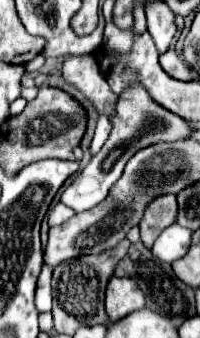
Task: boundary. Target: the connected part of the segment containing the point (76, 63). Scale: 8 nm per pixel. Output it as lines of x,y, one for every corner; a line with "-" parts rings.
91,54
65,58
63,78
91,102
91,106
97,110
99,116
107,118
115,116
115,106
119,98
101,76
99,66

